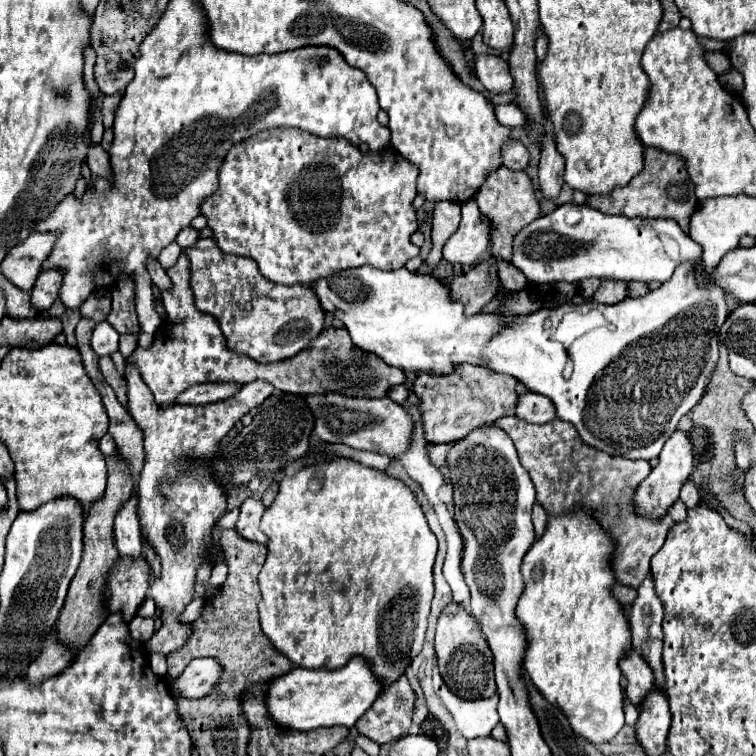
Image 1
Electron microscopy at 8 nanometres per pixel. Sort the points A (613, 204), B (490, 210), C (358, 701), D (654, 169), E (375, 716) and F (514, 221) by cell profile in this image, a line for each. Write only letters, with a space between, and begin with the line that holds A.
A D
B F
C
E

